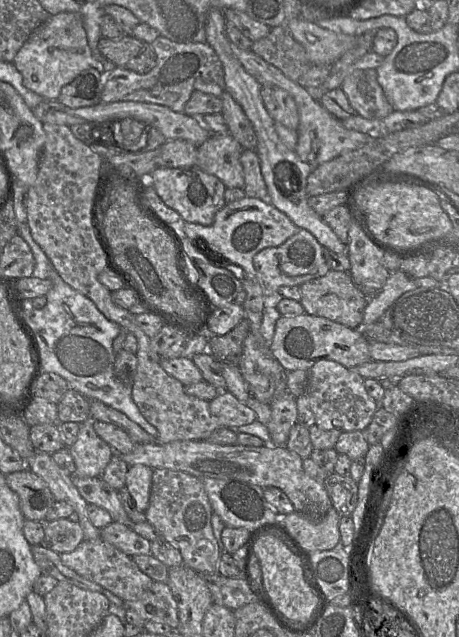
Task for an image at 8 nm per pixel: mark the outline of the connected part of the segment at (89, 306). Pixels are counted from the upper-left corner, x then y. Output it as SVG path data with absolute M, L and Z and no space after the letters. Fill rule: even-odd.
M28 222L18 224L17 235L31 248L35 259L32 276L49 278L53 284L45 295L47 303L42 309L33 308L31 299L24 299L23 303L24 318L39 345L43 372L59 374L68 382L70 388L80 392L88 400L99 400L122 412L156 438L158 430L144 418L132 398L133 385L123 384L114 373L116 354L113 350L113 340L119 335L122 327L106 318L91 299L74 290L61 278L45 252L33 239Z

